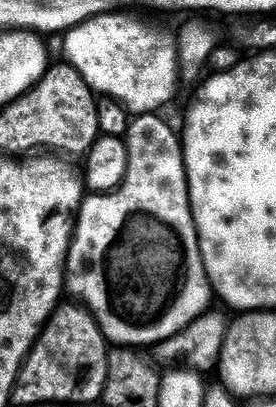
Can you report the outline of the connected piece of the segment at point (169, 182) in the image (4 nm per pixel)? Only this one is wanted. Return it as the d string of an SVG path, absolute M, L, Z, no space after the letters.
M160 113L138 114L132 119L129 126L129 134L124 135L125 147L127 148L127 172L122 182L108 192L93 192L82 201L81 209L75 215L75 229L73 243L69 246L69 261L65 272L65 284L68 293L77 297L76 301L92 314L97 321L97 327L105 337L106 343L117 348L138 348L146 346L152 348L159 342L165 342L171 336L183 332L196 318L210 309L209 297L214 297L215 291L209 284L209 277L203 264L203 256L197 239L197 225L193 223L193 209L189 207L189 181L185 176L185 154L179 134L172 130L161 119Z

